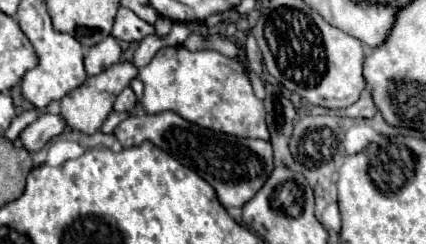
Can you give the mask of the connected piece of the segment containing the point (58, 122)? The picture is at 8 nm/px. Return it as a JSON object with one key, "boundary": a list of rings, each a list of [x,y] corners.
{"boundary":[[[41,114],[35,122],[31,122],[27,128],[21,130],[19,140],[23,142],[23,148],[29,152],[41,150],[51,138],[63,134],[65,130],[65,120],[59,114]]]}

